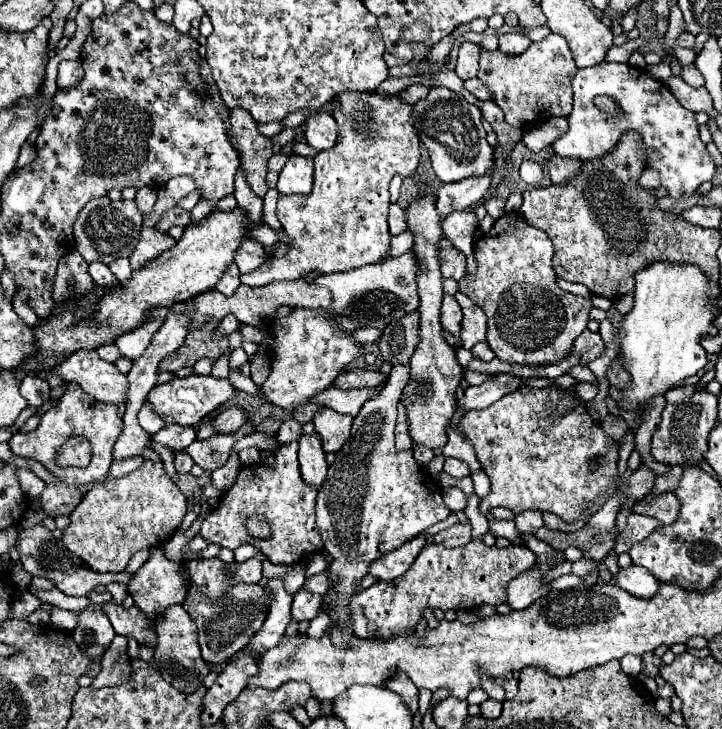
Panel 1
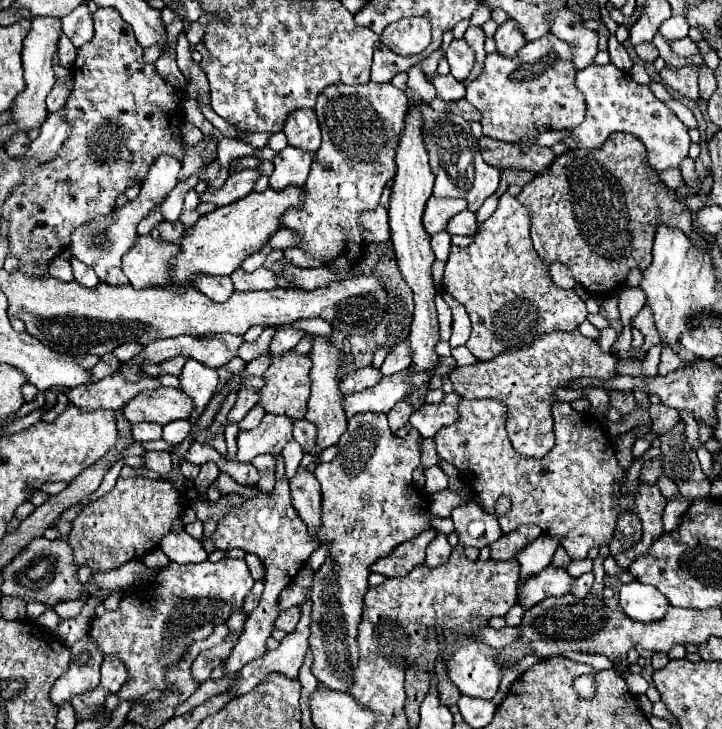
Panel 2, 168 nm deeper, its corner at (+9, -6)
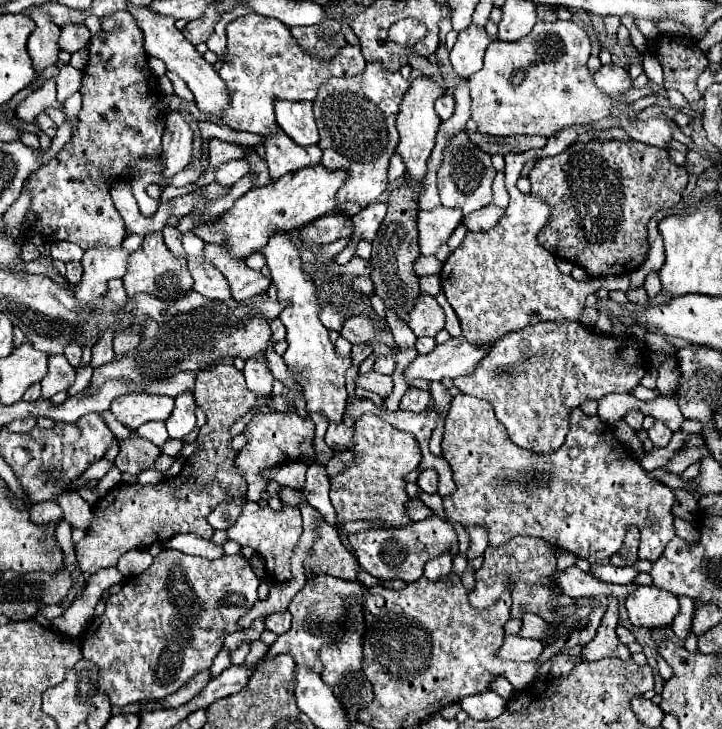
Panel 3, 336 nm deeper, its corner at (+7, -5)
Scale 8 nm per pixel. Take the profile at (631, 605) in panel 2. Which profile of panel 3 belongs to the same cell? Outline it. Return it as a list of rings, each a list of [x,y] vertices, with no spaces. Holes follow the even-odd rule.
[[[637,587],[633,595],[625,599],[629,621],[635,627],[659,629],[669,627],[679,613],[679,601],[673,593],[657,587]]]

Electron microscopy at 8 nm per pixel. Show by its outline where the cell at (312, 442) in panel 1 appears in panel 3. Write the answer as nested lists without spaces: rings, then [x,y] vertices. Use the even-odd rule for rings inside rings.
[[[319,523],[315,527],[317,541],[305,563],[305,573],[321,573],[321,567],[327,575],[333,575],[343,581],[357,581],[357,559],[341,543],[339,533],[329,523]]]

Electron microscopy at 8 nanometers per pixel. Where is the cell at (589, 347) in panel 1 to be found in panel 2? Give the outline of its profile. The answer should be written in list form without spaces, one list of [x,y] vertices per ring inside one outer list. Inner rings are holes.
[[[577,330],[563,334],[555,332],[535,338],[529,346],[521,350],[503,352],[493,360],[455,368],[451,374],[451,382],[455,384],[455,392],[463,398],[501,400],[509,408],[507,432],[513,448],[523,456],[543,458],[547,450],[555,446],[551,418],[551,404],[557,400],[555,390],[565,388],[569,380],[583,376],[609,380],[615,376],[615,364],[617,358],[613,354],[605,354],[595,340],[579,334]]]

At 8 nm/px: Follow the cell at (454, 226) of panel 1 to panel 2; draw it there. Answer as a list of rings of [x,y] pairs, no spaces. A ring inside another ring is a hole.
[[[463,210],[459,212],[455,218],[451,218],[451,222],[447,224],[447,234],[475,234],[477,232],[477,224],[475,224],[475,214],[471,210]]]

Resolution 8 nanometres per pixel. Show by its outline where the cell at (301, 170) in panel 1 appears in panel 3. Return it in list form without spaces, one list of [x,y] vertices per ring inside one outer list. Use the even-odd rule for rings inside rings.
[[[279,129],[265,137],[265,161],[269,165],[269,175],[279,179],[285,173],[317,165],[321,161],[321,149],[317,145],[301,147]]]

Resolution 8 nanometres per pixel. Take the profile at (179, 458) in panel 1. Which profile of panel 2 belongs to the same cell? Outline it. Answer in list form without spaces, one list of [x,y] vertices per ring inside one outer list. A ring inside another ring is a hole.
[[[147,452],[145,454],[145,468],[155,470],[159,476],[169,474],[173,468],[169,452]]]

